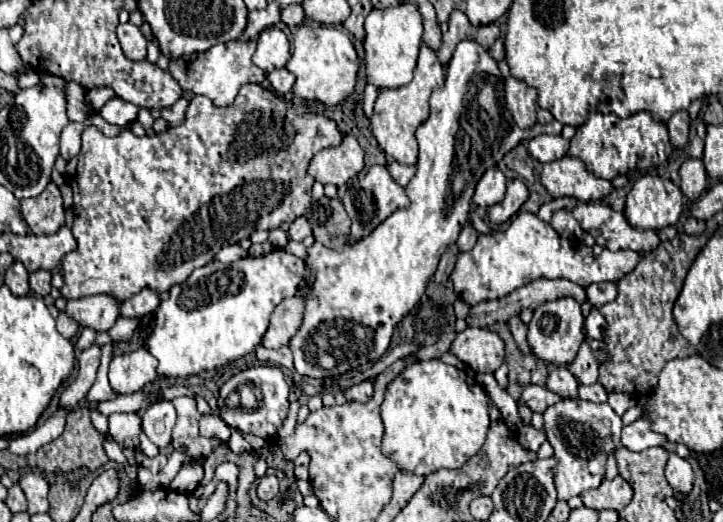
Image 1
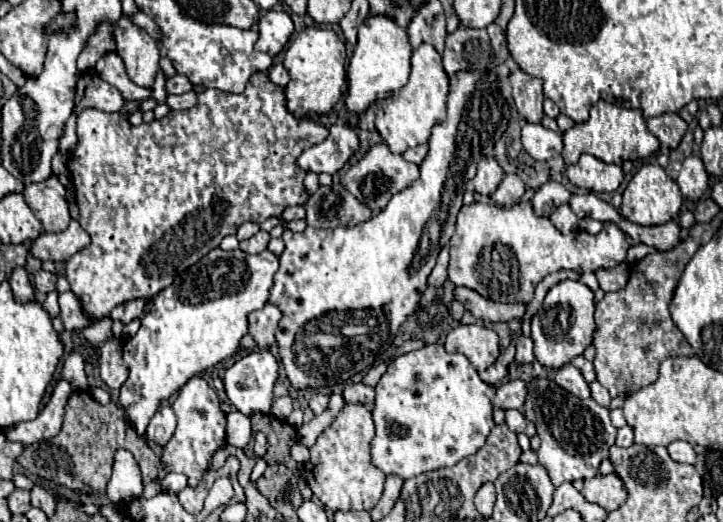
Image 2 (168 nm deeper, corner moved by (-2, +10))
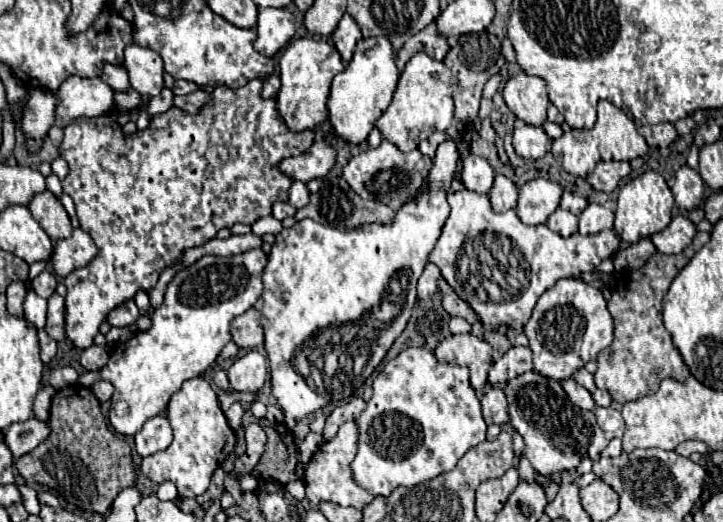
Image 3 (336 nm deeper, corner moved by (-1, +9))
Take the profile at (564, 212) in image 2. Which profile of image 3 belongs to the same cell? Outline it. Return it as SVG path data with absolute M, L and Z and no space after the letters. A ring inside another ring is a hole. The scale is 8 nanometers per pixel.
M557 209L549 219L547 219L547 227L561 235L561 237L569 237L573 233L577 233L577 217L565 209Z

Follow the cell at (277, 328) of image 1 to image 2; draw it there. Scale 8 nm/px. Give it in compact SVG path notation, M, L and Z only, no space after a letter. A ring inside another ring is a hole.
M266 304L262 310L256 310L254 314L250 314L248 318L250 334L254 336L260 348L276 344L276 330L278 330L280 318L282 318L282 312L274 304Z

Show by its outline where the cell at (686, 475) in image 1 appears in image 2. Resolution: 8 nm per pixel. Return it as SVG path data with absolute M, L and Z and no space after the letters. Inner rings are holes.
M676 440L668 446L668 452L670 452L670 458L674 462L682 462L682 464L696 464L696 452L692 448L692 444L688 442L682 442L682 440Z

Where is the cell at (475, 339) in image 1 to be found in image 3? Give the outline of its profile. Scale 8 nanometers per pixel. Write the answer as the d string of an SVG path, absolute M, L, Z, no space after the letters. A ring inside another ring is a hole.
M451 335L435 347L435 357L441 363L465 365L471 371L471 387L481 393L487 387L487 371L491 367L491 345L475 335Z

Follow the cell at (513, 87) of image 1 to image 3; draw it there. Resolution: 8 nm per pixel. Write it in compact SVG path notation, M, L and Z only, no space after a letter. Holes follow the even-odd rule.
M519 73L505 83L503 99L517 119L529 125L543 125L547 121L547 87L541 77Z

